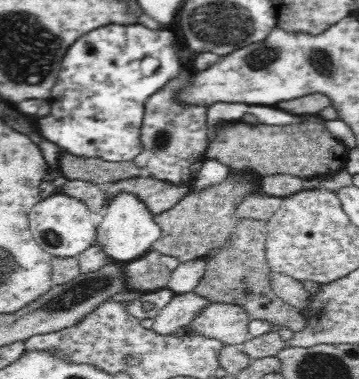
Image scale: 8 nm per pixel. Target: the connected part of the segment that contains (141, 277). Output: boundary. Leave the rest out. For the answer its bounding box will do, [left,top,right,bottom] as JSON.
[125,249,179,293]

